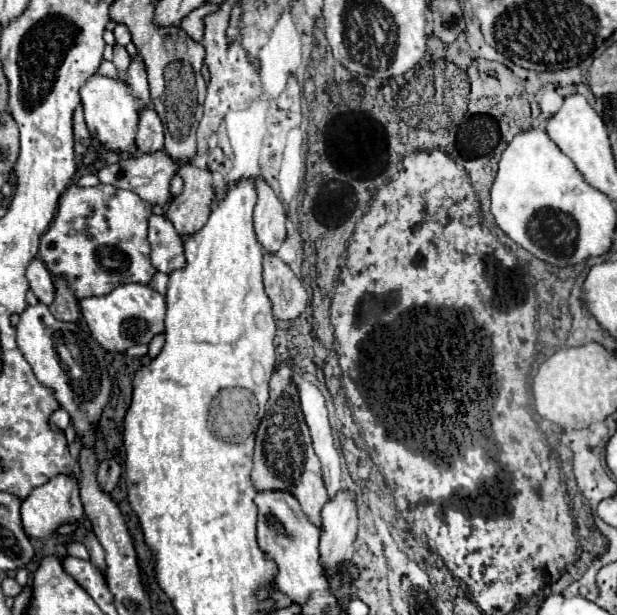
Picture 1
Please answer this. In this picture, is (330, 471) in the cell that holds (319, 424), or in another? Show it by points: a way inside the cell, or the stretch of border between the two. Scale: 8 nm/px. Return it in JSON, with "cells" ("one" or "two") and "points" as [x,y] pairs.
{"cells":"one","points":[[326,449]]}

